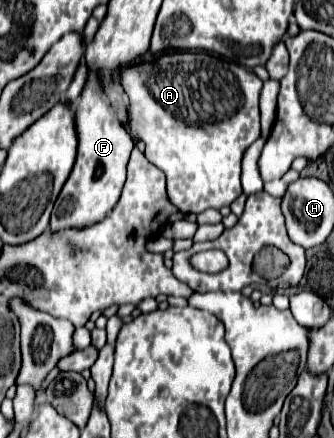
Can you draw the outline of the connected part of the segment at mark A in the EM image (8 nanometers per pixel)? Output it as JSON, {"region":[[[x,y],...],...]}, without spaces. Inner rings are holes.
{"region":[[[170,53],[170,55],[160,55],[154,57],[150,61],[142,61],[138,65],[132,67],[124,67],[120,69],[120,83],[128,95],[130,101],[130,125],[124,123],[124,127],[128,129],[128,133],[132,135],[132,139],[142,139],[146,143],[146,157],[152,165],[156,165],[160,171],[164,171],[166,175],[166,189],[168,189],[168,199],[182,211],[182,213],[202,213],[206,209],[220,209],[224,205],[232,205],[232,201],[236,201],[242,195],[242,187],[240,187],[240,161],[244,155],[244,149],[248,145],[252,145],[252,141],[256,141],[256,137],[260,137],[260,91],[262,91],[262,81],[256,77],[256,73],[252,73],[246,67],[240,67],[232,61],[224,61],[218,59],[214,53]]]}

